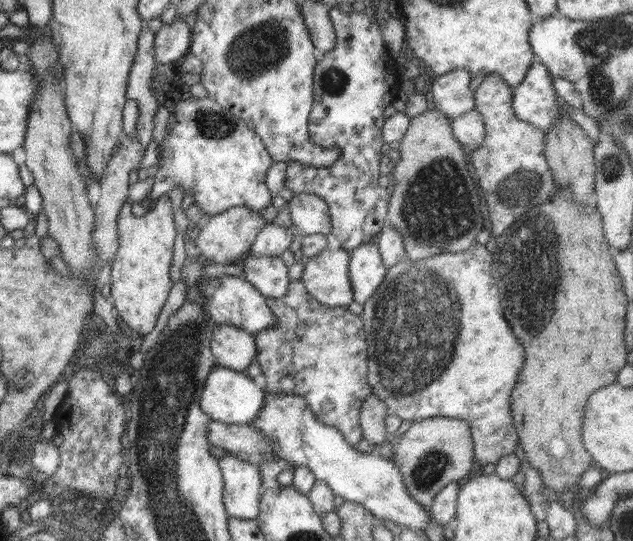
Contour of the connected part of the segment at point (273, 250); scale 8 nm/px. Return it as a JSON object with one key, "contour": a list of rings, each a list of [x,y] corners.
{"contour":[[[267,223],[261,228],[261,232],[257,234],[257,238],[251,249],[249,256],[261,258],[261,256],[280,257],[294,240],[291,231],[282,226]]]}

